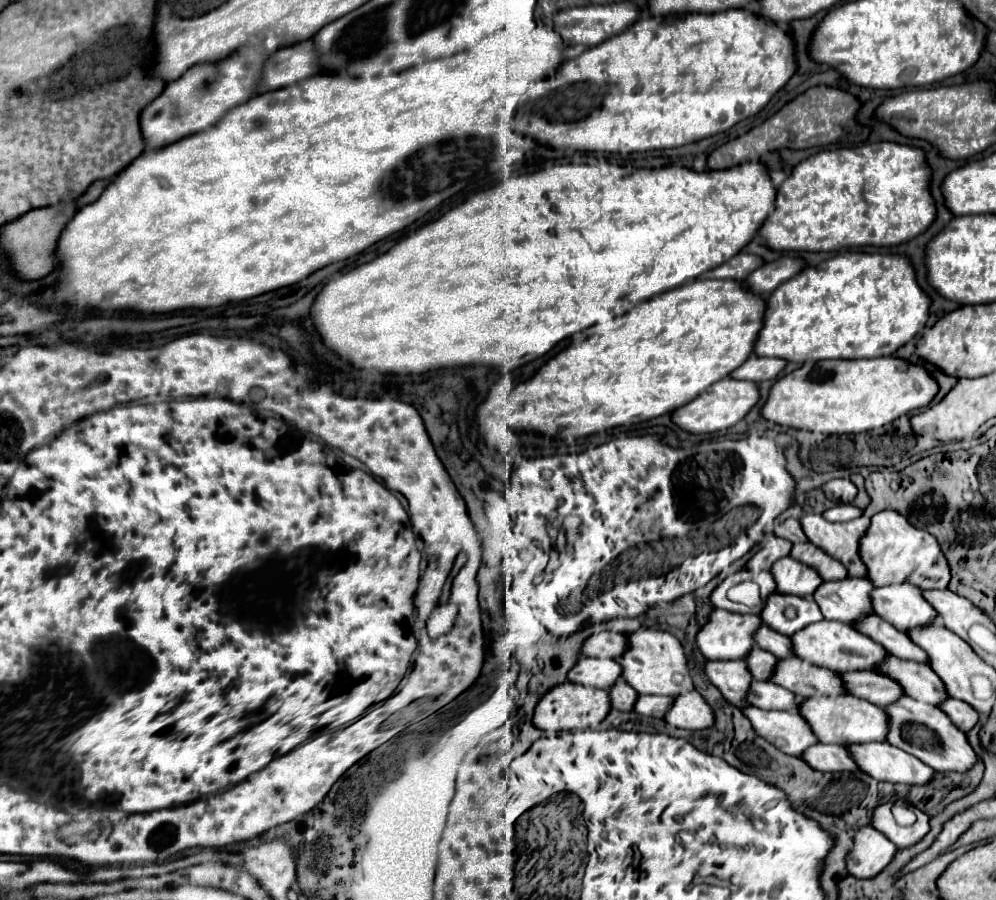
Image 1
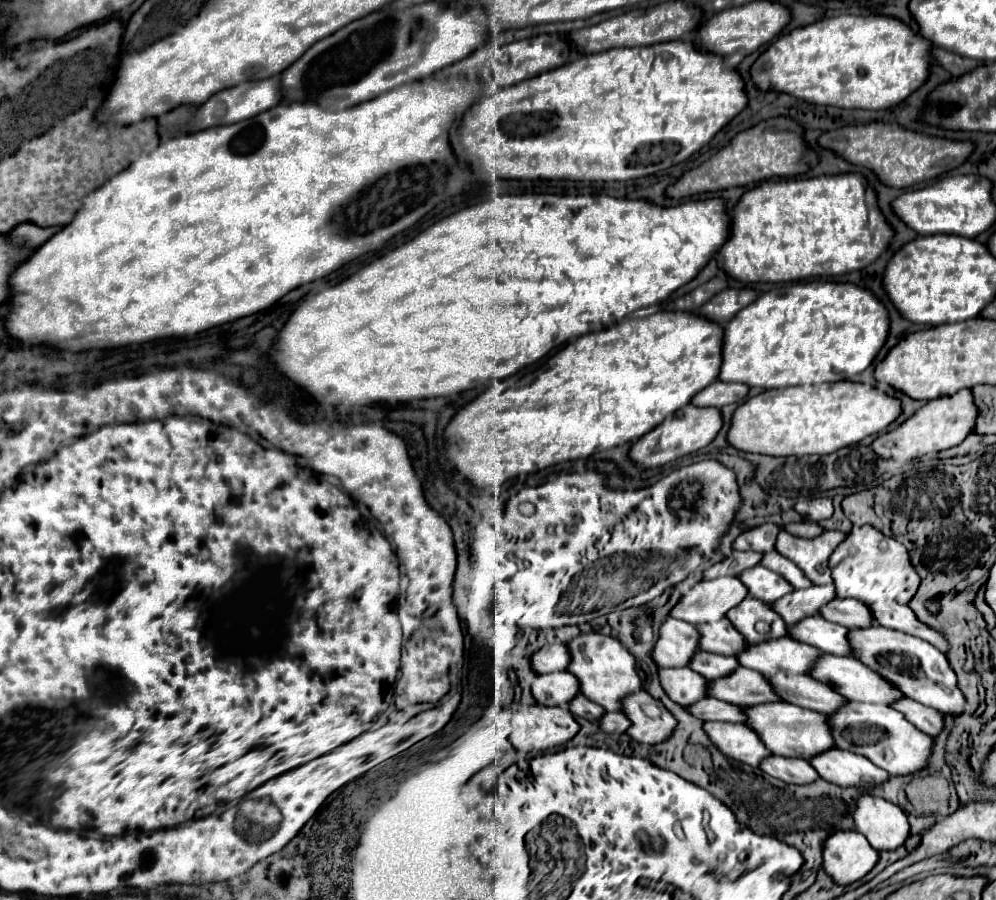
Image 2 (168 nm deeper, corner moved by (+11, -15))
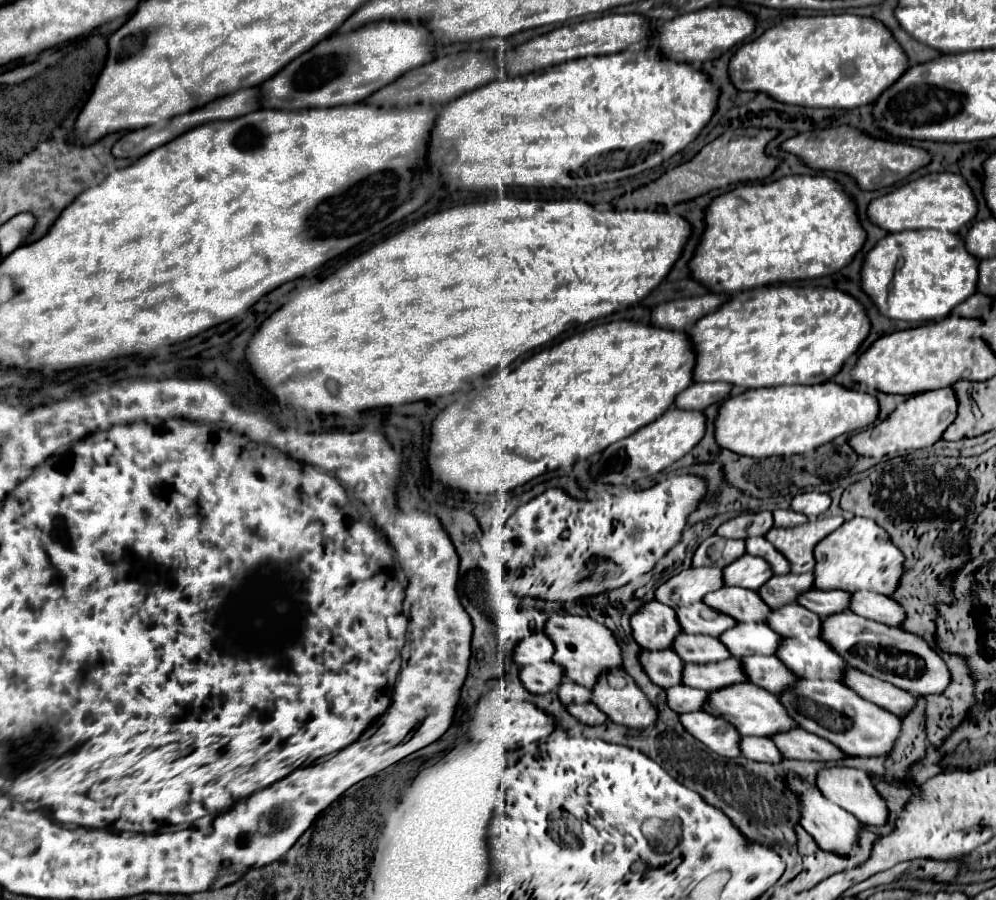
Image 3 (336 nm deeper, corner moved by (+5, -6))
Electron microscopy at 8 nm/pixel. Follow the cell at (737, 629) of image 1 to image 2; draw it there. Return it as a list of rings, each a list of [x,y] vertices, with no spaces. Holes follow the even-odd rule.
[[[667,618],[659,630],[659,640],[653,650],[653,658],[661,668],[683,668],[689,666],[693,652],[699,650],[697,640],[701,638],[697,628],[677,618]]]

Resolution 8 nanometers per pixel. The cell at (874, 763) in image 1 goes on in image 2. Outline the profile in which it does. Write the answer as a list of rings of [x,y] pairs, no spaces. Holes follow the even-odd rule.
[[[829,750],[811,760],[811,766],[819,772],[823,780],[829,780],[837,786],[853,786],[871,790],[877,784],[885,784],[891,778],[889,772],[877,768],[865,756],[845,750]]]

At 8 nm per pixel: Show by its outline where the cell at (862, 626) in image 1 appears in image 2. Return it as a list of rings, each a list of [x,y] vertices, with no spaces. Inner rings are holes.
[[[811,616],[801,620],[801,624],[789,628],[789,636],[811,644],[827,654],[853,658],[853,648],[849,648],[849,628],[833,624],[823,616]]]

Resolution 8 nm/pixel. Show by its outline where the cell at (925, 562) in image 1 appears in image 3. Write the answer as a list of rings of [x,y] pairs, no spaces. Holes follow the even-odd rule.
[[[853,517],[815,545],[815,587],[823,591],[843,589],[847,593],[855,593],[867,589],[873,593],[891,595],[899,585],[901,573],[903,553],[891,543],[887,531],[871,519]]]

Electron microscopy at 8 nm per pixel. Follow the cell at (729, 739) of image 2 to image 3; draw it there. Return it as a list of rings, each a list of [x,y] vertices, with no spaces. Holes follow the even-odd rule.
[[[693,711],[679,715],[679,721],[683,727],[695,735],[703,745],[707,745],[713,753],[721,757],[739,757],[739,739],[741,735],[733,725],[729,725],[725,719],[713,717],[705,711]]]

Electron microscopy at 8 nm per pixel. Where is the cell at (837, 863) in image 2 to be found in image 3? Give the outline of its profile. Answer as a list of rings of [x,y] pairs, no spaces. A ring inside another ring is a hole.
[[[791,779],[791,787],[795,787],[799,795],[803,795],[803,819],[799,819],[799,825],[817,841],[821,849],[837,855],[847,855],[855,847],[855,839],[859,833],[859,821],[855,819],[855,815],[825,799],[817,787],[807,787],[807,783],[799,783],[799,779]]]

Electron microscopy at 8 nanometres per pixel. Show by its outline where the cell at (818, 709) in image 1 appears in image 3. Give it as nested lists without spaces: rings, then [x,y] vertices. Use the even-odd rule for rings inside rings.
[[[735,683],[731,687],[723,687],[723,691],[711,691],[711,699],[707,701],[707,707],[703,711],[727,719],[739,735],[761,735],[761,737],[771,737],[781,731],[789,731],[797,727],[797,723],[787,715],[785,707],[779,705],[777,697],[771,695],[769,691],[763,691],[763,687],[755,687],[753,683]]]

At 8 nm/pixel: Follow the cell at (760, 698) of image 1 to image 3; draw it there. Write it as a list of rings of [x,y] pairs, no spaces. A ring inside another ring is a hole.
[[[675,685],[667,689],[667,705],[675,713],[689,713],[689,711],[699,711],[703,703],[707,701],[707,691],[703,689],[693,689],[687,685]]]

